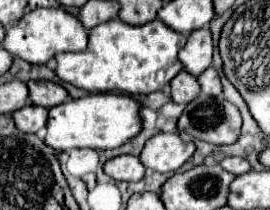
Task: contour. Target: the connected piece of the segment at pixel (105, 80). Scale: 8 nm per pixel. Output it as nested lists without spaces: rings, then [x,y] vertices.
[[[112,18],[112,20],[92,28],[88,40],[90,42],[88,42],[86,52],[64,52],[64,54],[54,56],[58,60],[56,74],[60,76],[60,80],[70,82],[78,88],[84,88],[88,92],[124,92],[130,96],[148,94],[148,92],[162,90],[182,70],[182,62],[178,60],[178,52],[186,44],[186,36],[172,32],[158,18],[148,22],[148,24],[142,24],[142,26],[132,26],[132,24],[122,22],[120,18]]]

